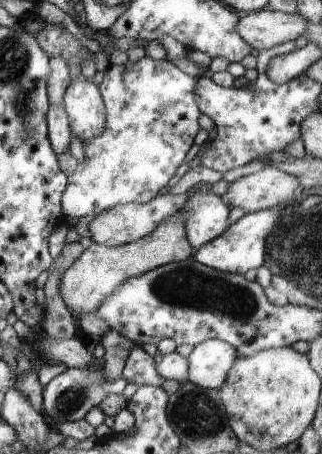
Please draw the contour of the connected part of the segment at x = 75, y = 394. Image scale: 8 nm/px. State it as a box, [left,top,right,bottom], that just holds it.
[41,365,128,426]

